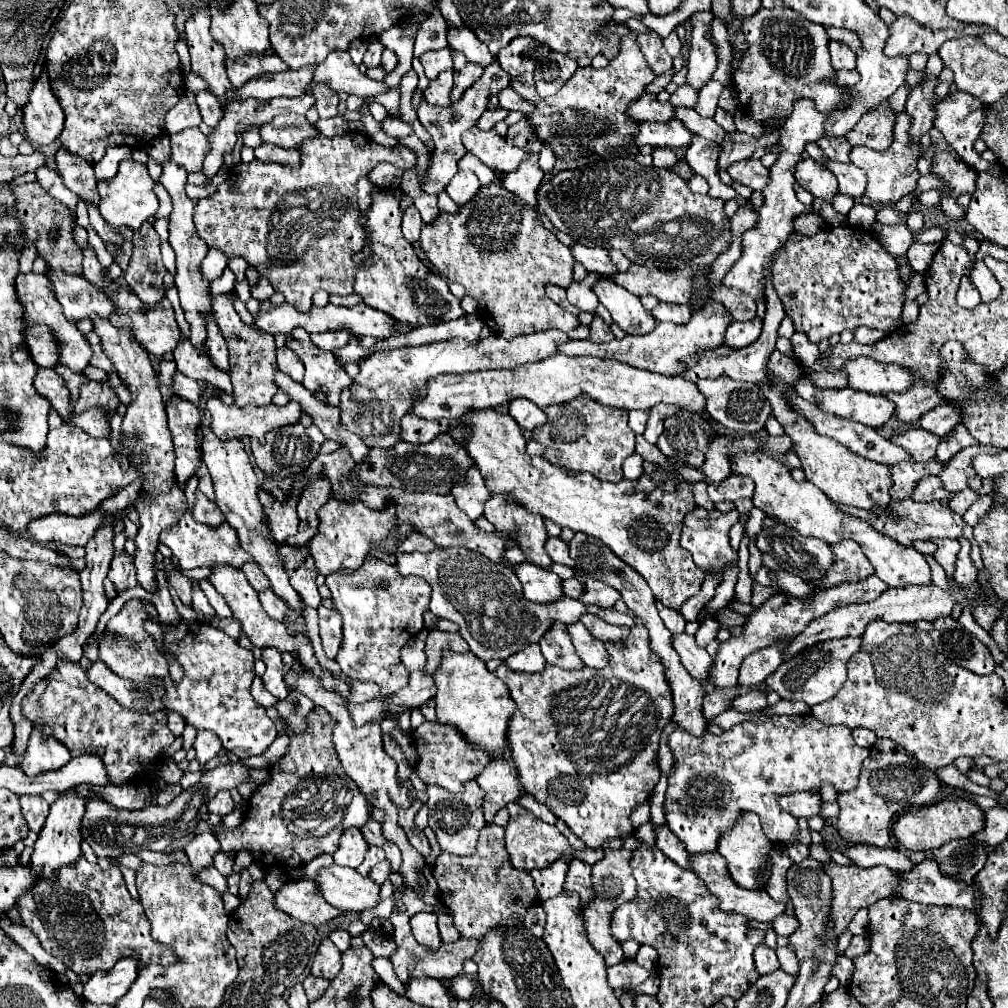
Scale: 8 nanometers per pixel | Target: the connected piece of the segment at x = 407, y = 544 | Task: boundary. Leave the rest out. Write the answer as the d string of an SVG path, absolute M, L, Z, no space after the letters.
M417 530L411 532L401 544L399 544L399 552L431 552L435 550L435 542L431 542L431 538L427 538L425 534L419 534Z

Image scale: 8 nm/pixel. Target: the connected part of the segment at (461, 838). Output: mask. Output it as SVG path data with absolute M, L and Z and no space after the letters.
M475 780L465 784L465 792L451 794L449 790L443 790L441 786L429 786L427 788L427 806L429 806L429 826L433 828L437 842L443 852L451 852L457 856L471 856L475 854L475 844L479 830L485 826L483 818L483 790L475 786Z

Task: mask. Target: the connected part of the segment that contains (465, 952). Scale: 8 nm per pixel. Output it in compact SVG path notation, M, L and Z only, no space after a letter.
M395 890L395 904L399 906L401 914L397 914L397 910L393 910L393 916L391 916L391 924L395 926L395 932L393 932L393 940L397 942L397 952L391 956L391 962L395 966L395 974L399 976L399 980L407 986L407 980L409 976L431 976L431 978L439 978L439 980L451 980L455 978L457 974L463 972L463 962L473 958L475 956L475 950L479 948L479 940L475 938L459 938L457 942L453 944L441 944L441 950L437 952L431 952L429 948L421 946L413 934L411 934L411 928L409 928L409 918L407 918L407 912L405 912L405 906L401 902L401 894L399 890Z

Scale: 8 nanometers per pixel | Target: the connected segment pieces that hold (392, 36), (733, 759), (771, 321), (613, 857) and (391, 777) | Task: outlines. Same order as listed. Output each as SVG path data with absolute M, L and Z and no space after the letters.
M419 12L417 16L405 18L397 24L393 24L389 30L381 34L381 42L385 48L391 48L399 62L395 70L386 75L383 82L389 88L399 87L401 78L411 70L411 60L413 60L413 44L415 44L415 34L421 22L425 22L431 14L429 12Z
M761 714L719 736L705 732L695 738L677 728L667 744L673 754L673 768L667 776L665 820L691 854L715 850L719 834L735 822L739 810L755 812L773 844L791 842L797 820L781 810L775 798L793 792L819 792L823 784L831 784L837 792L849 792L857 786L861 762L869 756L867 748L855 744L847 726L827 726L811 714Z
M771 274L767 276L767 288L765 288L765 292L767 292L767 314L765 314L767 324L763 326L763 334L765 334L765 336L761 334L761 338L757 338L751 346L745 346L743 350L733 350L733 348L727 350L727 346L719 346L719 348L715 348L715 350L709 350L709 352L701 354L699 360L697 360L697 366L691 368L691 370L687 370L687 372L683 374L685 380L697 382L697 380L701 380L701 378L719 378L723 372L727 372L727 374L729 374L731 378L735 378L735 380L745 380L745 382L755 382L755 384L769 382L767 360L769 360L769 356L771 356L773 350L775 350L777 328L779 328L779 322L781 322L783 316L785 316L785 310L783 310L783 304L781 304L781 300L779 300L775 288L773 288Z
M619 848L619 850L605 850L603 860L599 860L593 866L593 874L591 874L591 882L593 882L593 890L595 890L595 898L585 906L583 910L583 918L585 918L585 930L587 930L587 938L591 942L591 946L605 958L605 964L617 964L623 960L623 952L619 942L611 936L609 932L609 920L611 920L611 912L625 904L631 902L637 896L637 886L635 886L635 878L631 874L629 868L629 858L631 858L631 850Z
M305 672L303 676L295 676L295 674L287 674L285 676L285 682L287 686L299 690L301 694L305 694L307 698L311 698L317 706L323 706L335 720L337 720L337 726L333 730L333 744L335 744L335 750L339 754L339 760L347 772L347 776L357 784L359 792L365 796L365 798L375 798L375 808L377 810L383 810L383 822L381 822L381 828L383 828L383 836L387 840L391 840L393 844L399 846L401 854L403 854L403 864L399 868L399 874L403 874L403 880L405 880L405 886L425 886L427 880L423 876L423 872L419 868L425 866L425 858L407 842L407 834L405 830L399 826L399 810L401 808L411 808L413 802L417 802L417 798L413 796L415 790L409 790L409 788L403 788L399 784L399 778L397 778L397 766L395 766L395 760L391 760L385 752L383 752L383 746L381 746L381 728L379 724L367 724L367 726L361 726L357 728L349 716L349 712L345 710L345 698L341 698L339 694L335 692L329 692L321 686L319 678L313 676L311 672Z

